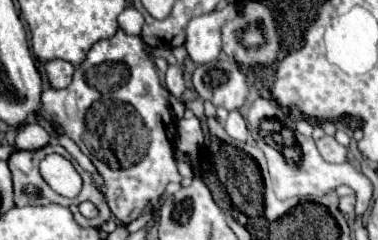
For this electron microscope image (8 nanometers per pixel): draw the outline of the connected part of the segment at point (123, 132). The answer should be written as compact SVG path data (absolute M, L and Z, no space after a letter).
M121 29L111 39L97 41L87 59L75 69L73 83L67 89L43 89L41 105L47 117L61 127L61 131L73 139L79 149L91 159L97 167L99 175L105 181L105 199L111 207L111 213L121 223L135 221L143 209L157 197L163 195L165 187L175 181L181 183L181 175L175 165L175 151L173 151L173 117L169 111L169 91L161 83L159 71L153 59L143 51L145 43L141 37L133 37L123 33Z

